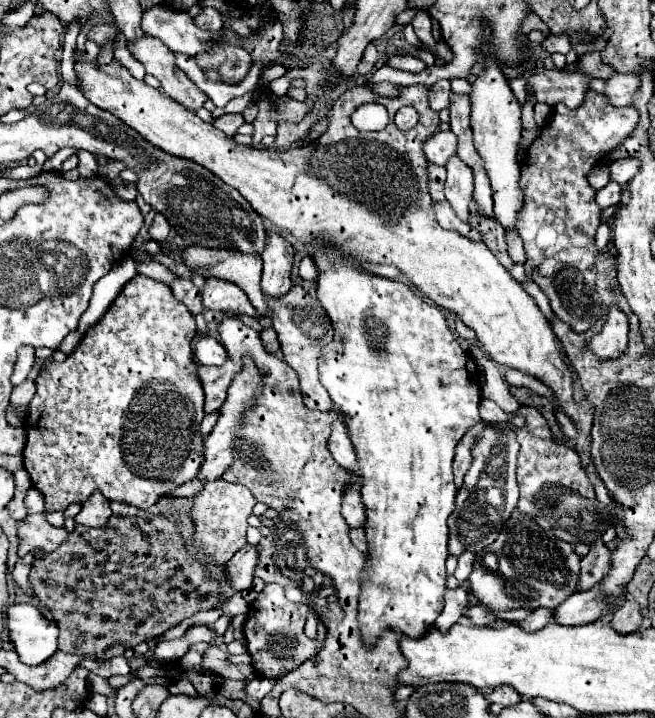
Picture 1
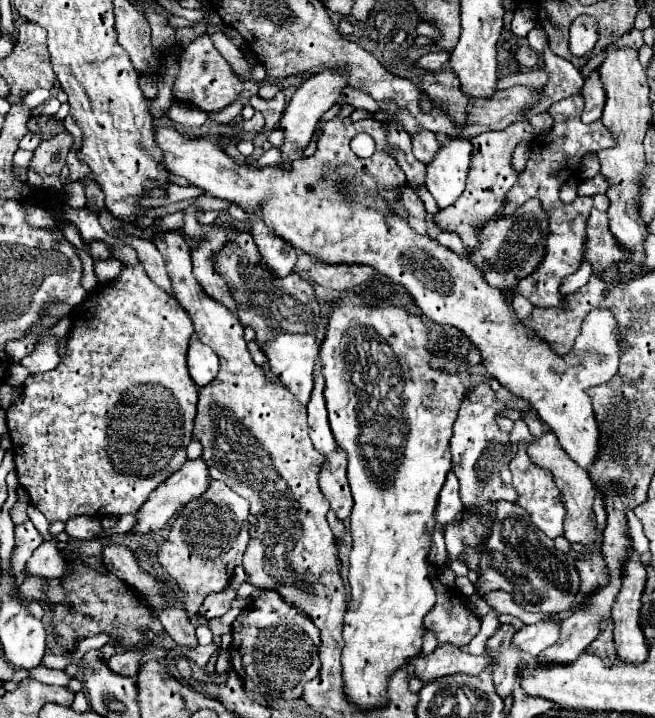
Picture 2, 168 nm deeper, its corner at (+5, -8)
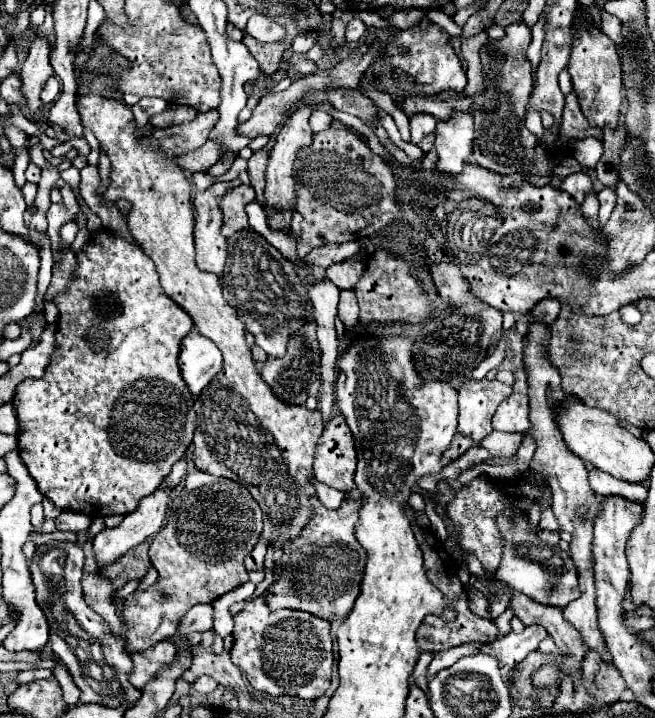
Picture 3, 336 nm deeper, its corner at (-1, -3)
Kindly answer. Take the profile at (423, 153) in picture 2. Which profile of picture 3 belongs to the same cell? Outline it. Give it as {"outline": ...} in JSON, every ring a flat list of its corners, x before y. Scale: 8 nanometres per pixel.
{"outline":[[415,116,415,120,411,120,411,142,419,144,423,142,425,136,429,136,431,132,435,132,435,120,431,120,431,116]]}

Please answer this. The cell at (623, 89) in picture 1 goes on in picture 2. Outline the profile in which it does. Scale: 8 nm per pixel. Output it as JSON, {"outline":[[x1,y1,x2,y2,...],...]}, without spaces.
{"outline":[[597,69,585,79,583,89,581,89,581,97,585,99,585,109,583,109,581,121,585,121,585,123,597,121,601,117,603,105,605,105,605,89,601,85]]}

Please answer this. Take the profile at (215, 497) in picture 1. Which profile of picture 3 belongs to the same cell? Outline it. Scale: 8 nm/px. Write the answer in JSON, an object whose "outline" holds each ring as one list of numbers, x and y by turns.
{"outline":[[201,470,189,472,183,480,183,486,179,486,171,494,171,512,167,516,167,524,153,538,151,548,149,548,151,564,155,566,155,570,159,570,159,578,153,586,147,588,147,592,143,592,139,596,131,594,123,604,123,618,127,620,127,626,129,626,129,632,125,638,127,654,143,652,143,650,155,646,157,642,173,638,183,616,195,604,213,602,215,598,245,584,249,580,249,574,243,566,243,558,257,544,261,530,263,530,261,508,259,508,259,504,255,504,253,496,247,492,247,488,243,488,241,484,235,484,231,480,215,478]]}

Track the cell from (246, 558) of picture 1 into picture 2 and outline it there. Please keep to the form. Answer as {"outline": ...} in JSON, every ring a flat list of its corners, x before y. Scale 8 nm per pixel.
{"outline":[[229,585,229,587,227,587,225,591,221,591,221,593,209,595,209,597,203,601,203,605,201,605,201,609,199,609,199,615,201,615,203,619,207,619,207,621,225,615,227,609,229,609,229,603,233,601,233,597,235,597,235,587,233,587,233,585]]}

